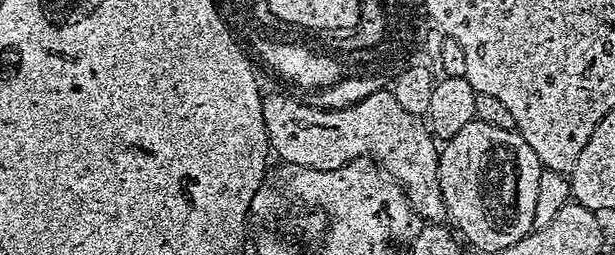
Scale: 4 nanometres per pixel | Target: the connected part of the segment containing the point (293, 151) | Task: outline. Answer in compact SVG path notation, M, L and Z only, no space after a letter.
M372 89L368 96L360 97L354 105L346 109L318 109L299 98L291 99L288 95L263 96L262 117L266 121L268 146L277 160L298 165L306 169L338 169L355 159L369 158L379 163L380 168L391 175L403 187L410 205L420 214L421 220L428 223L443 224L448 219L446 201L440 188L440 147L427 122L414 113L406 113L398 101L394 101L391 90Z

